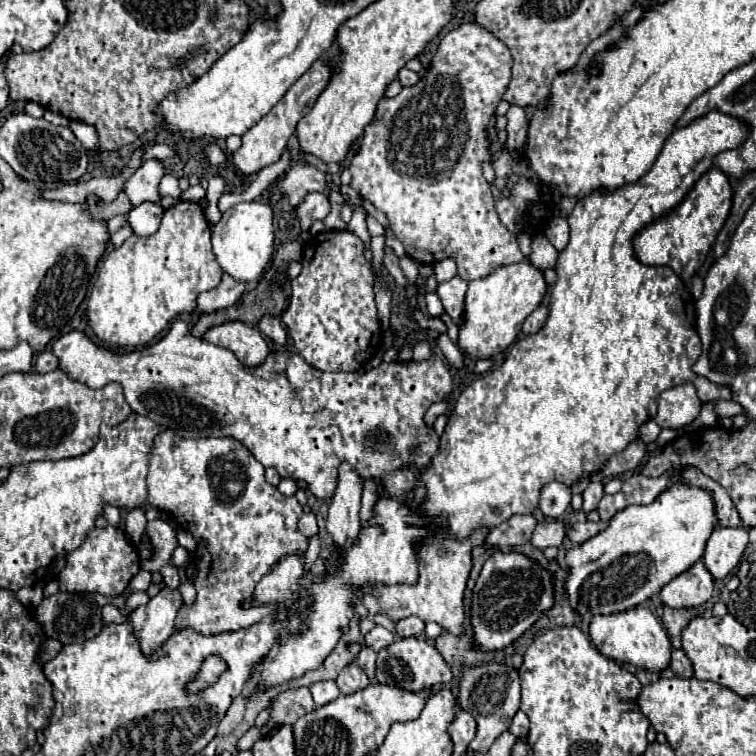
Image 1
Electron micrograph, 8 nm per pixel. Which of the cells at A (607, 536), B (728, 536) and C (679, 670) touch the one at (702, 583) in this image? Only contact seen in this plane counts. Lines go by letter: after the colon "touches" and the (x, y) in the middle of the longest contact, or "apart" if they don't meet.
A: touches (677, 576)
B: touches (707, 569)
C: apart

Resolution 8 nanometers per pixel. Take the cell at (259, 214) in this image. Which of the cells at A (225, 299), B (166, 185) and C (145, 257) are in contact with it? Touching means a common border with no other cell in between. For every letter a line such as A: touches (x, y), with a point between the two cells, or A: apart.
A: touches (235, 279)
B: apart
C: touches (213, 252)

